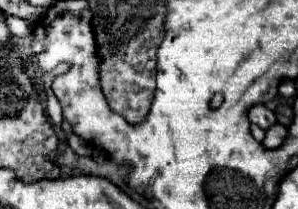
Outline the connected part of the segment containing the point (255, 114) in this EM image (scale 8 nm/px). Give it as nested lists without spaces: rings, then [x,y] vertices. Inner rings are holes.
[[[264,104],[252,106],[252,108],[248,110],[248,118],[250,118],[250,122],[252,122],[252,124],[258,124],[262,130],[270,128],[270,126],[276,122],[274,112],[272,112],[268,106],[264,106]]]

